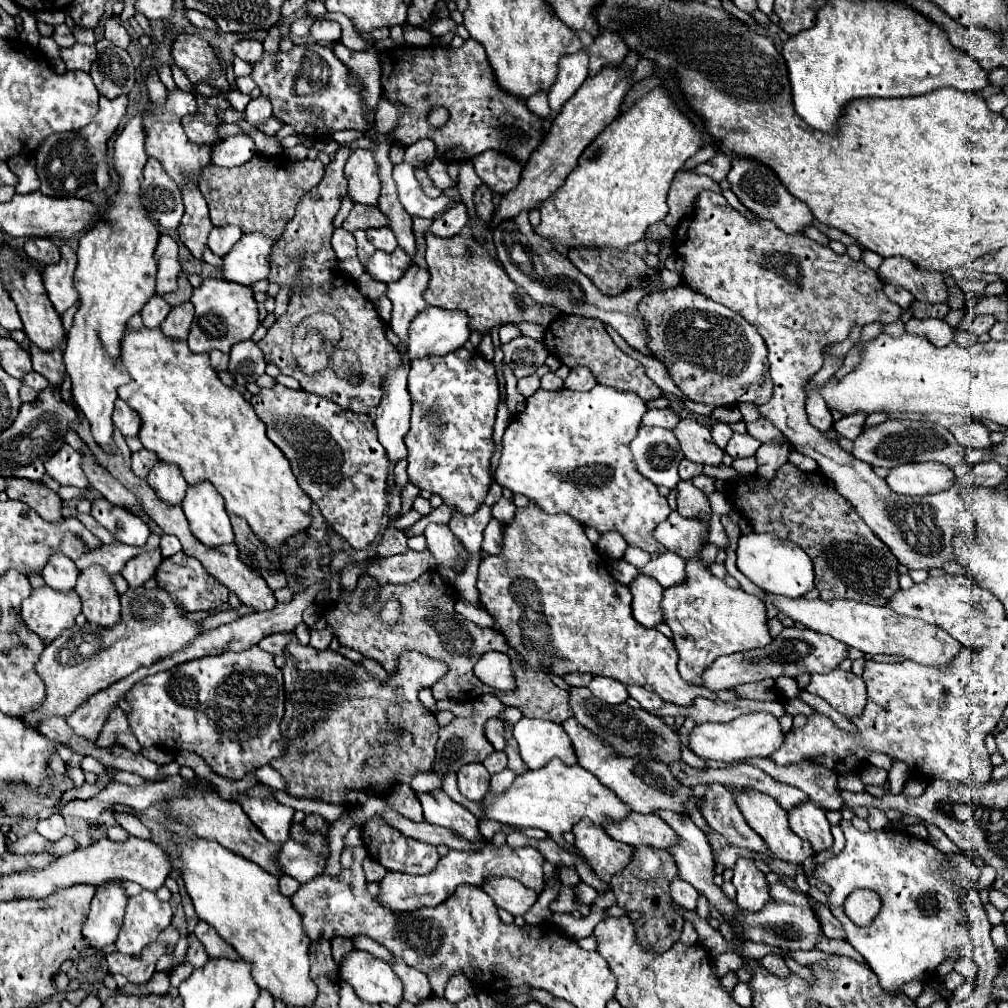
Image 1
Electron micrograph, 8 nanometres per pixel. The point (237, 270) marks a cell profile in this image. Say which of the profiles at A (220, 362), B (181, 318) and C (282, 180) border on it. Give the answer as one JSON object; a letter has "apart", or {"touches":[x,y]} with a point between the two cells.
{"A":"apart","B":"apart","C":{"touches":[262,233]}}

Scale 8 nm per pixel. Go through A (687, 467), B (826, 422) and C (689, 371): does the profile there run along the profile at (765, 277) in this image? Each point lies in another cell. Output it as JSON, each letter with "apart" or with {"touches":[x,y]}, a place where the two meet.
{"A":"apart","B":{"touches":[808,417]},"C":{"touches":[748,323]}}

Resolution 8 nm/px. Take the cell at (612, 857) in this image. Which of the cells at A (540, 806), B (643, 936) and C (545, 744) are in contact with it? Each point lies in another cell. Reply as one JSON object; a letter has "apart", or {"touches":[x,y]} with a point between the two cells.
{"A":{"touches":[587,820]},"B":{"touches":[624,866]},"C":"apart"}

